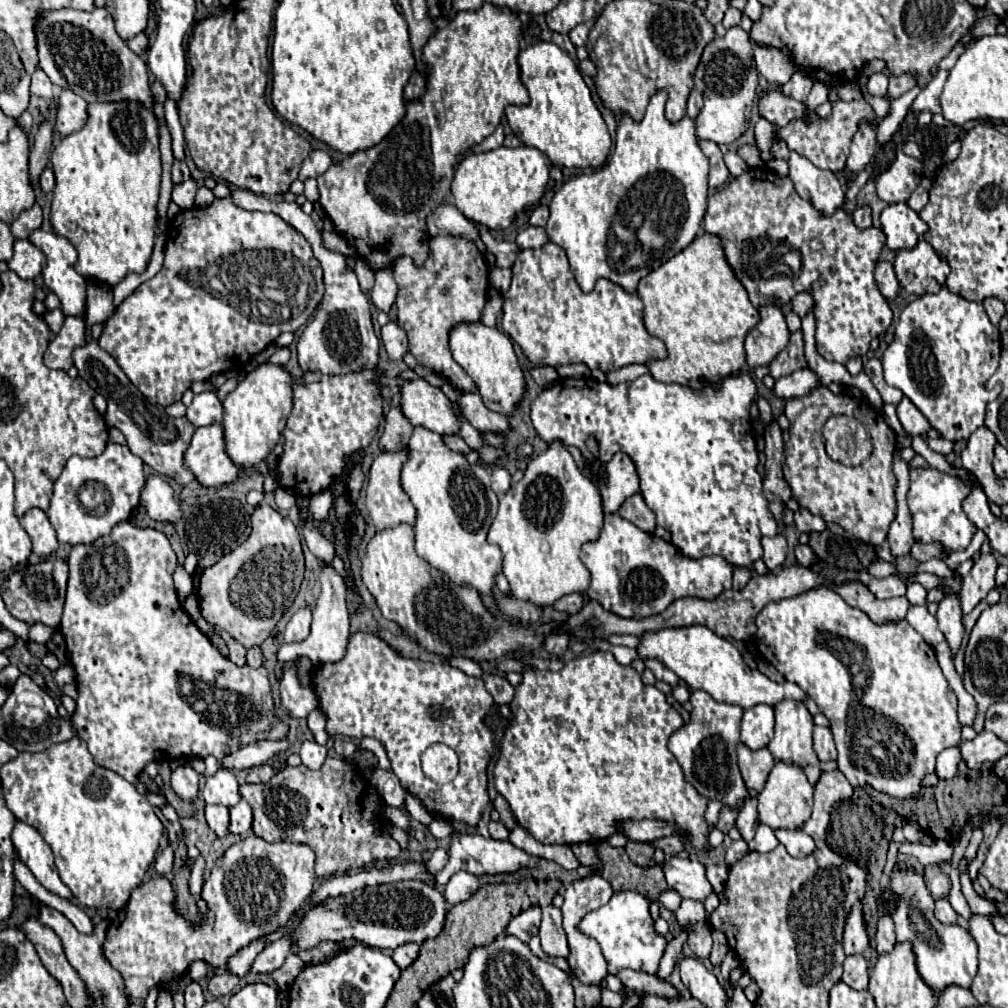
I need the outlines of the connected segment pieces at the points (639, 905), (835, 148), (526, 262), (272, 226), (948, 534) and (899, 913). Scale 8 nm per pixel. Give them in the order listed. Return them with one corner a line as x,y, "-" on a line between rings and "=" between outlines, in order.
632,890
614,892
610,902
588,912
584,920
580,920
578,928
600,944
610,974
616,974
624,968
656,974
658,962
666,948
666,938
660,936
654,928
654,920
650,916
650,898
646,894
=
836,100
836,102
832,102
830,118
792,120
792,124
788,124
786,128
780,128
778,134
788,144
788,148
806,156
818,168
828,168
832,172
838,172
844,168
846,158
850,154
850,144
852,144
854,132
858,130
858,120
864,120
864,118
874,120
874,124
878,124
878,116
874,114
874,110
870,108
870,104
866,100
852,100
852,102
=
546,242
542,248
522,250
516,264
512,266
512,286
504,294
502,308
502,330
520,344
530,362
538,366
566,366
566,364
586,364
588,368
598,368
602,372
612,372
628,364
646,364
654,358
664,358
664,342
650,336
642,322
642,300
636,292
626,292
610,280
598,280
590,294
584,294
570,268
566,252
554,244
=
222,198
222,200
214,200
208,208
196,208
194,206
194,208
188,208
188,210
180,210
176,214
176,218
170,220
162,270
154,278
142,282
130,296
126,296
122,300
122,304
114,310
114,314
104,322
102,334
98,338
98,346
102,350
106,350
116,360
116,364
124,370
124,374
130,378
130,382
148,398
150,404
168,406
172,402
182,400
182,394
190,388
192,382
208,380
212,374
238,370
238,368
248,364
246,356
254,358
264,348
268,348
282,332
296,332
312,316
312,312
316,310
318,302
322,300
322,294
324,294
322,268
316,262
310,244
306,242
306,238
300,232
296,232
296,228
292,228
288,222
284,222
278,214
272,214
272,212
250,212
250,210
234,206
232,198
=
910,468
910,490
908,490
908,508
914,520
914,538
920,544
938,542
946,550
966,550
976,526
968,520
962,510
964,496
970,488
956,476
944,474
936,468
=
898,866
898,870
892,876
892,890
900,896
898,908
892,914
892,920
896,924
896,940
912,944
920,978
936,994
940,994
944,988
952,984
970,988
972,978
978,970
978,948
970,932
966,932
958,924
942,924
934,918
934,900
926,890
922,876
918,876
912,868
904,870

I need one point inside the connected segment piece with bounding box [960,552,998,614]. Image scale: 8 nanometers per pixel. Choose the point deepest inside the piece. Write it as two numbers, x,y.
980,581

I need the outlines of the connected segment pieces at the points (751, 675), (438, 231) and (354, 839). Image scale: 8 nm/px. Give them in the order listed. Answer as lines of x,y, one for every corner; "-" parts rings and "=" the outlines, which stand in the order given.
688,626
688,628
668,628
660,632
644,632
638,646
640,658
658,658
666,668
678,674
692,690
708,692
716,702
736,704
744,710
756,704
776,706
782,700
802,702
806,692
794,682
774,682
758,670
752,670
744,664
740,652
726,640
718,638
710,628
=
442,204
428,218
428,230
432,236
464,236
468,240
478,240
478,226
464,218
464,214
454,204
=
326,758
320,770
310,770
306,766
286,766
272,776
268,784
242,784
240,796
252,806
254,812
254,834
264,838
266,842
296,842
306,844
316,854
316,876
328,878
332,874
342,874
354,868
366,868
374,862
392,862
400,856
398,842
382,830
382,822
378,818
384,816
384,802
378,790
364,782
352,768
350,762
340,758

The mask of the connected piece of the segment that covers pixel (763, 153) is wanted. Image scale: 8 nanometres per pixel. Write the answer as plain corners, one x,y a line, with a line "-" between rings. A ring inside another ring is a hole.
760,118
760,120
756,122
754,134
756,134
756,146
758,146
758,150
760,150
760,158
762,158
764,162
774,160
774,156
770,154
772,144
774,144
774,126
772,126
768,120

